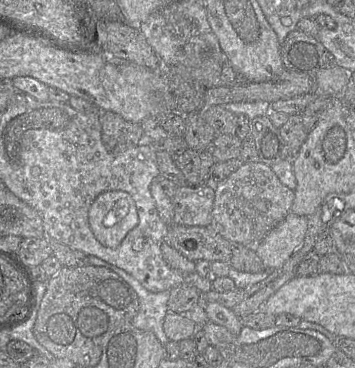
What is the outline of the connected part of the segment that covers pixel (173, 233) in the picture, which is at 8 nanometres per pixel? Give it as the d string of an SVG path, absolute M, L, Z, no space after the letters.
M171 224L164 242L190 261L220 261L230 264L232 243L210 227Z

